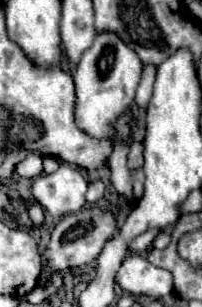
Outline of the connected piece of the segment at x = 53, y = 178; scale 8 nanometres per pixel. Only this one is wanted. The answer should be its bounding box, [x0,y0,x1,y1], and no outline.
[31,162,89,216]

